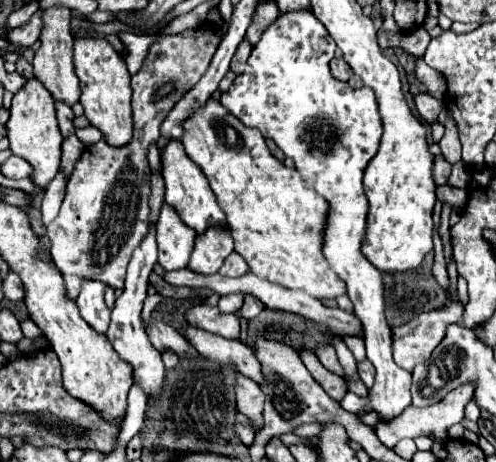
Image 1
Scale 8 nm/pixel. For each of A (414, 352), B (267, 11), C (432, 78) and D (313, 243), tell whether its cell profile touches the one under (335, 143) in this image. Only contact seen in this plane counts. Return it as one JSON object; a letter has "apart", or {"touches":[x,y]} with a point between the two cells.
{"A":{"touches":[392,355]},"B":{"touches":[266,28]},"C":"apart","D":{"touches":[324,229]}}

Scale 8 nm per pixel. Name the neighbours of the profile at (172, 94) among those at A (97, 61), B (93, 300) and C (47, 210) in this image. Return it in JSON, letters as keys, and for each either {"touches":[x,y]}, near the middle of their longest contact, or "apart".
{"A":{"touches":[131,119]},"B":{"touches":[91,279]},"C":{"touches":[62,202]}}

